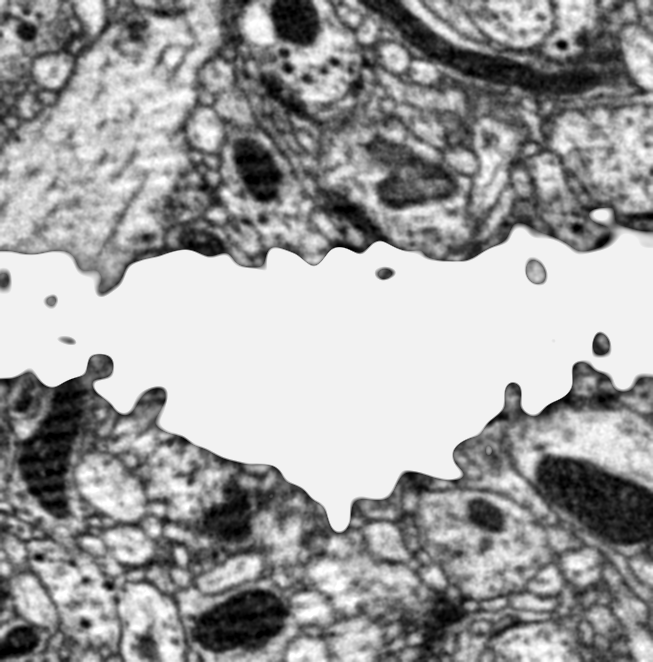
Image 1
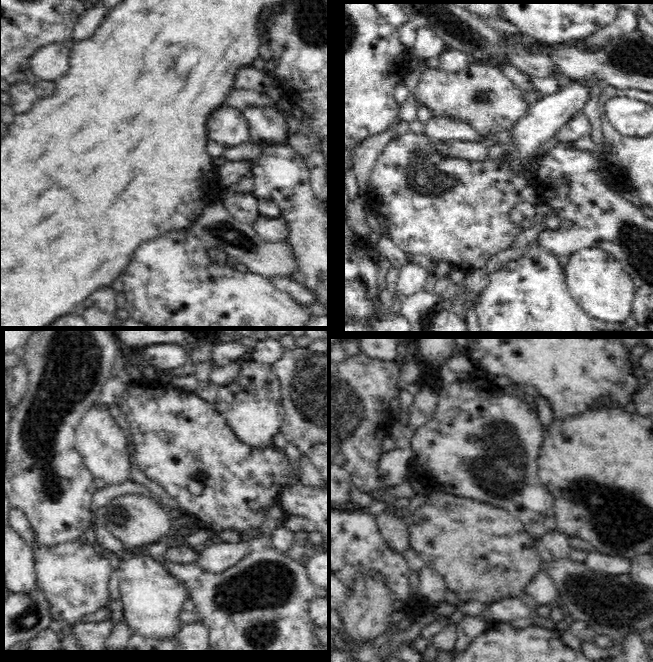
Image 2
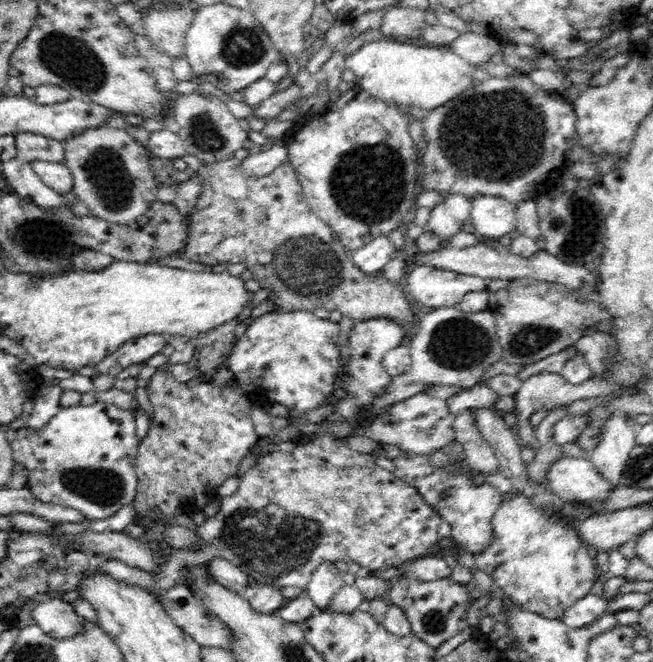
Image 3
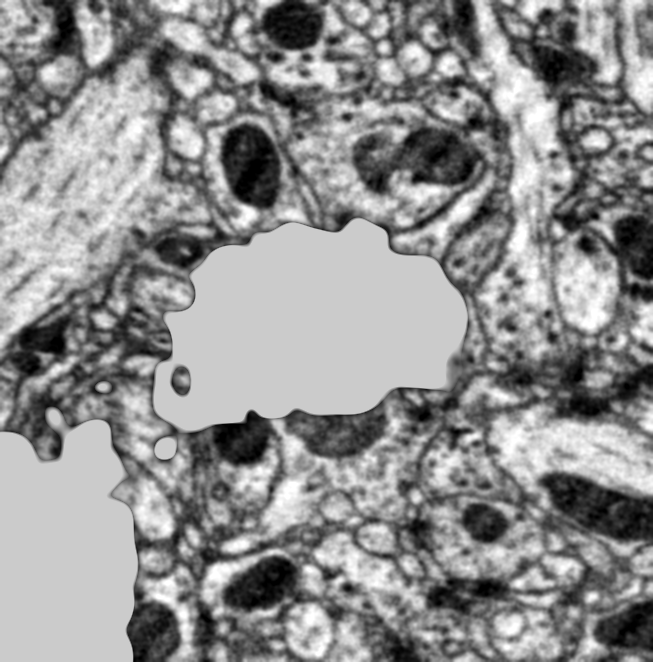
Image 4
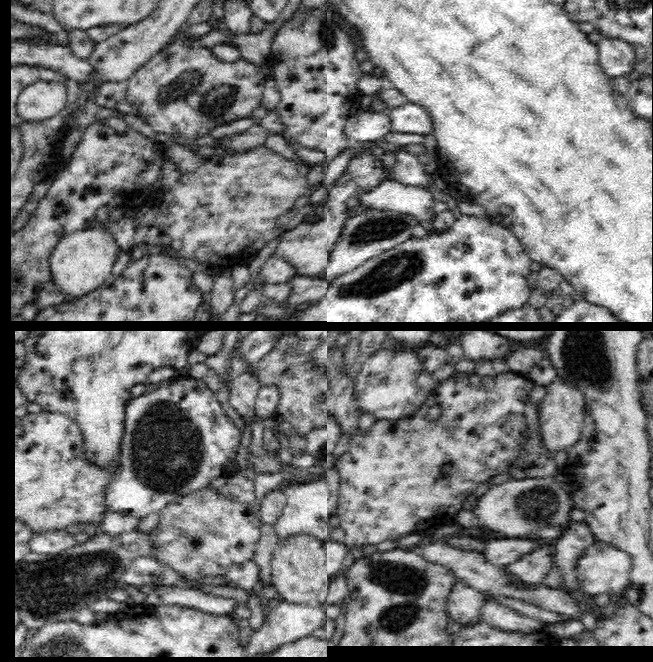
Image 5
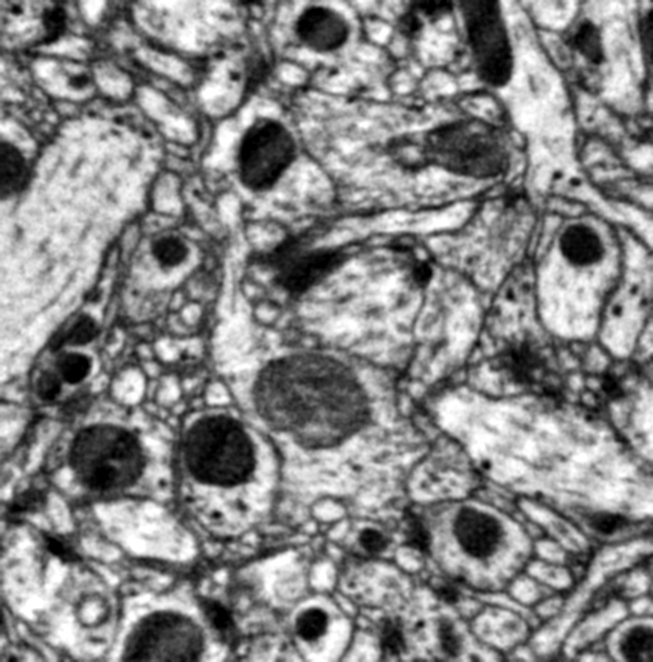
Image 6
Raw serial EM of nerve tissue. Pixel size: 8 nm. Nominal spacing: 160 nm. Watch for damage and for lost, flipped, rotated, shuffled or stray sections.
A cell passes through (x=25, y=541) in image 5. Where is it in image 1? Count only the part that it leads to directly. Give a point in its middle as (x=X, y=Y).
(x=652, y=575)

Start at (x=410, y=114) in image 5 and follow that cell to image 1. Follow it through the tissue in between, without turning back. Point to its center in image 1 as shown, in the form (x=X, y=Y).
(x=204, y=129)

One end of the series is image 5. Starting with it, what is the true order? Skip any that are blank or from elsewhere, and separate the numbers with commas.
5, 2, 1, 4, 6, 3

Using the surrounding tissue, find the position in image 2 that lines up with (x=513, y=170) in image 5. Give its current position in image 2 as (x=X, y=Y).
(x=143, y=179)

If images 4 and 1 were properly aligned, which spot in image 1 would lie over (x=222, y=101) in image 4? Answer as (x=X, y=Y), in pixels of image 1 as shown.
(x=227, y=89)

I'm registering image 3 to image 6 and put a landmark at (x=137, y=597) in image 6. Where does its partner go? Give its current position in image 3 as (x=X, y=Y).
(x=417, y=9)

